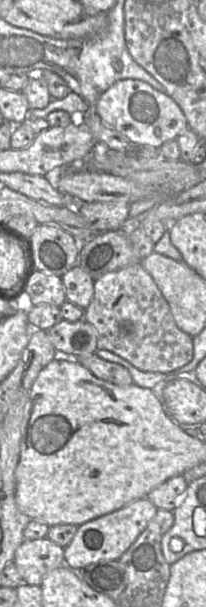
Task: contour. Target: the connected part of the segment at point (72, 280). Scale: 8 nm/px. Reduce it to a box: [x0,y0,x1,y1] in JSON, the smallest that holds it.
[61,264,94,309]

